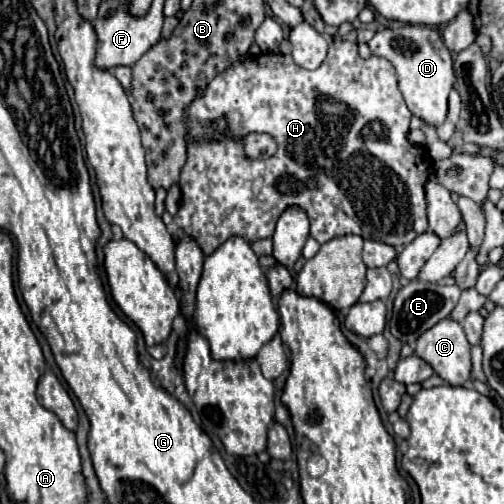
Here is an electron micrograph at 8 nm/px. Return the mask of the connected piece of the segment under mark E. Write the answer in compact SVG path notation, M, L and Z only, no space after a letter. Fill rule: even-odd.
M413 280L411 284L403 286L395 296L393 318L391 318L391 334L395 338L399 338L401 342L413 344L425 330L429 330L439 320L443 320L443 318L447 318L451 314L451 310L455 308L459 296L461 296L461 290L455 284L445 286L445 284L431 284L431 282Z

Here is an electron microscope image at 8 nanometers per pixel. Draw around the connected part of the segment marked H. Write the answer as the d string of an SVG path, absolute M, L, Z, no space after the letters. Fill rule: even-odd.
M335 40L329 46L327 58L323 60L323 64L317 70L303 70L301 66L297 66L293 62L291 56L285 56L285 54L261 54L257 58L243 60L241 64L231 66L227 72L223 72L217 78L213 78L209 82L207 92L187 108L189 140L193 140L193 144L189 146L189 158L187 158L187 164L185 164L183 172L181 172L181 204L179 204L179 212L175 214L175 224L187 236L191 236L197 242L197 246L201 248L201 252L205 256L209 256L209 254L213 254L215 248L219 248L225 240L229 240L233 236L241 236L247 242L255 242L259 238L271 238L275 222L281 216L281 212L287 206L301 206L307 212L309 220L311 220L311 236L317 242L321 242L321 244L331 240L331 238L335 238L335 236L359 234L365 240L379 240L379 242L385 242L385 244L391 244L391 246L403 246L403 244L415 240L419 234L427 232L425 180L429 180L429 176L433 174L433 164L431 164L431 158L429 158L427 150L425 148L417 148L417 146L409 144L409 140L407 140L411 116L413 114L409 112L409 108L407 108L407 104L405 104L405 100L403 100L403 96L399 92L397 74L395 74L393 64L389 64L389 60L379 58L379 56L371 56L371 58L363 60L357 54L357 44L355 42ZM217 118L227 118L233 136L237 136L237 138L241 138L241 136L245 136L249 132L267 132L267 134L271 134L277 140L277 146L279 146L277 154L267 158L267 160L251 160L251 158L245 156L241 140L233 140L231 136L227 136L221 142L213 142L211 140L213 138L211 136L213 130L209 128L209 122L217 120Z

